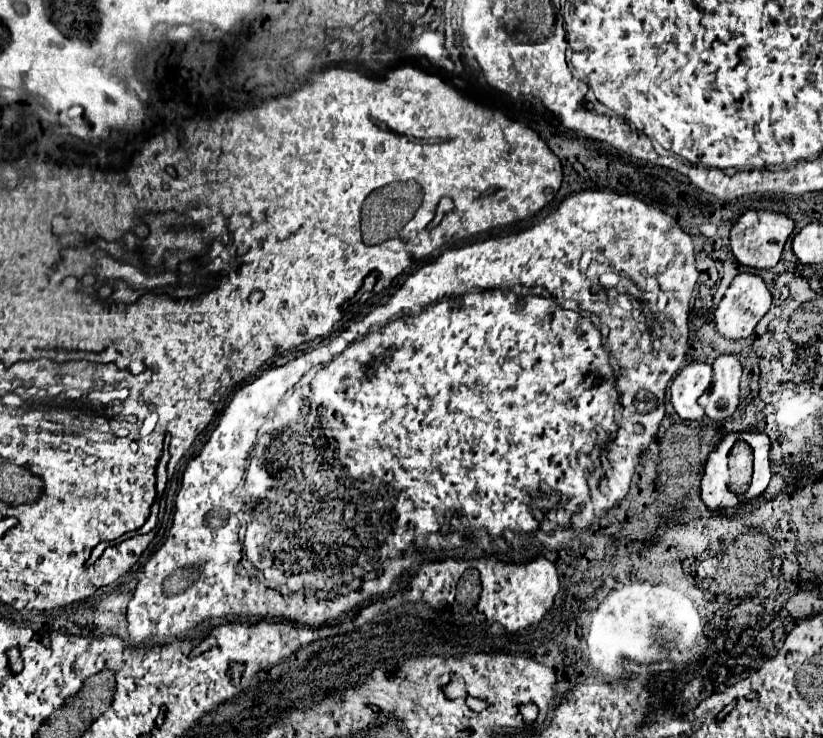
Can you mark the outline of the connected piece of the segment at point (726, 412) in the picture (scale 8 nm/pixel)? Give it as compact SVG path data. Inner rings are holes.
M720 356L714 360L712 368L714 368L712 386L700 398L700 404L710 420L724 422L726 418L732 418L740 406L742 366L736 360L736 356Z

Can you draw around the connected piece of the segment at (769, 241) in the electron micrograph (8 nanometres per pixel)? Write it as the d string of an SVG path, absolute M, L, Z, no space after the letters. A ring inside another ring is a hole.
M748 210L730 230L730 248L736 260L744 266L758 268L758 270L770 270L780 262L782 248L788 240L788 236L794 230L794 222L786 218L784 214L776 212L762 212L762 210Z

